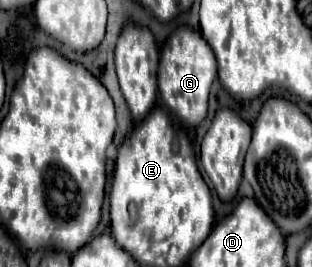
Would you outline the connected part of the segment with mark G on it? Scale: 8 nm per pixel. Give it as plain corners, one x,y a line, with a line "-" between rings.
180,27
162,47
158,65
158,91
160,91
164,105
170,109
170,113
178,117
180,125
184,125
186,129
196,127
206,119
208,95
210,95
214,77
216,77
216,57
212,57
212,49
208,49
208,43
204,41
204,37
200,37
200,33
190,27

